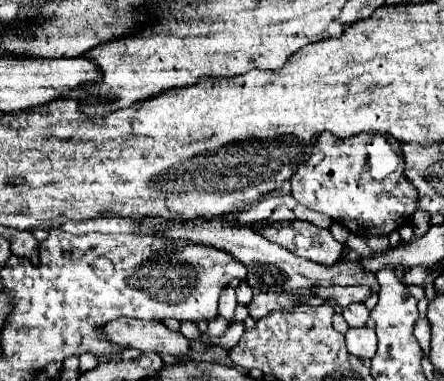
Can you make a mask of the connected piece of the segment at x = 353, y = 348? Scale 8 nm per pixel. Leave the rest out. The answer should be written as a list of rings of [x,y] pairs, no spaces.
[[[350,328],[346,332],[346,348],[352,356],[364,360],[376,354],[376,334],[372,328]]]

